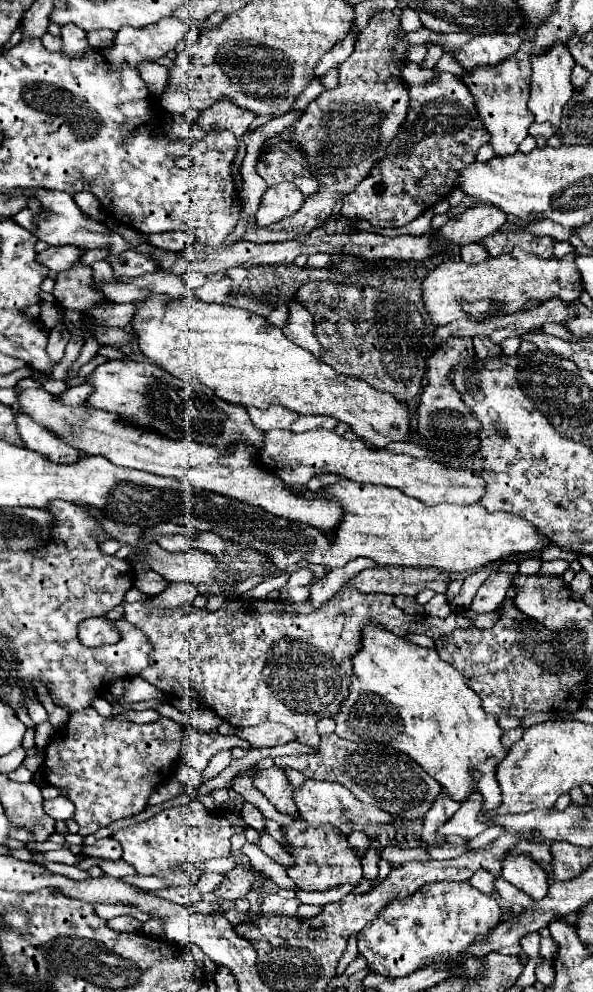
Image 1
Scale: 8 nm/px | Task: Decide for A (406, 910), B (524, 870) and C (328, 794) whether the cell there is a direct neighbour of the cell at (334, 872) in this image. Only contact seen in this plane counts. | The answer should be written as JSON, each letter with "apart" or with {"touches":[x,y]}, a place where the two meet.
{"A":"apart","B":"apart","C":{"touches":[318,825]}}

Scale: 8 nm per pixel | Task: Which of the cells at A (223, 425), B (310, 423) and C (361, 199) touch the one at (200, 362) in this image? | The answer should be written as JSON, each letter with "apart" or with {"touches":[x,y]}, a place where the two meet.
{"A":{"touches":[199,383]},"B":{"touches":[321,415]},"C":"apart"}

